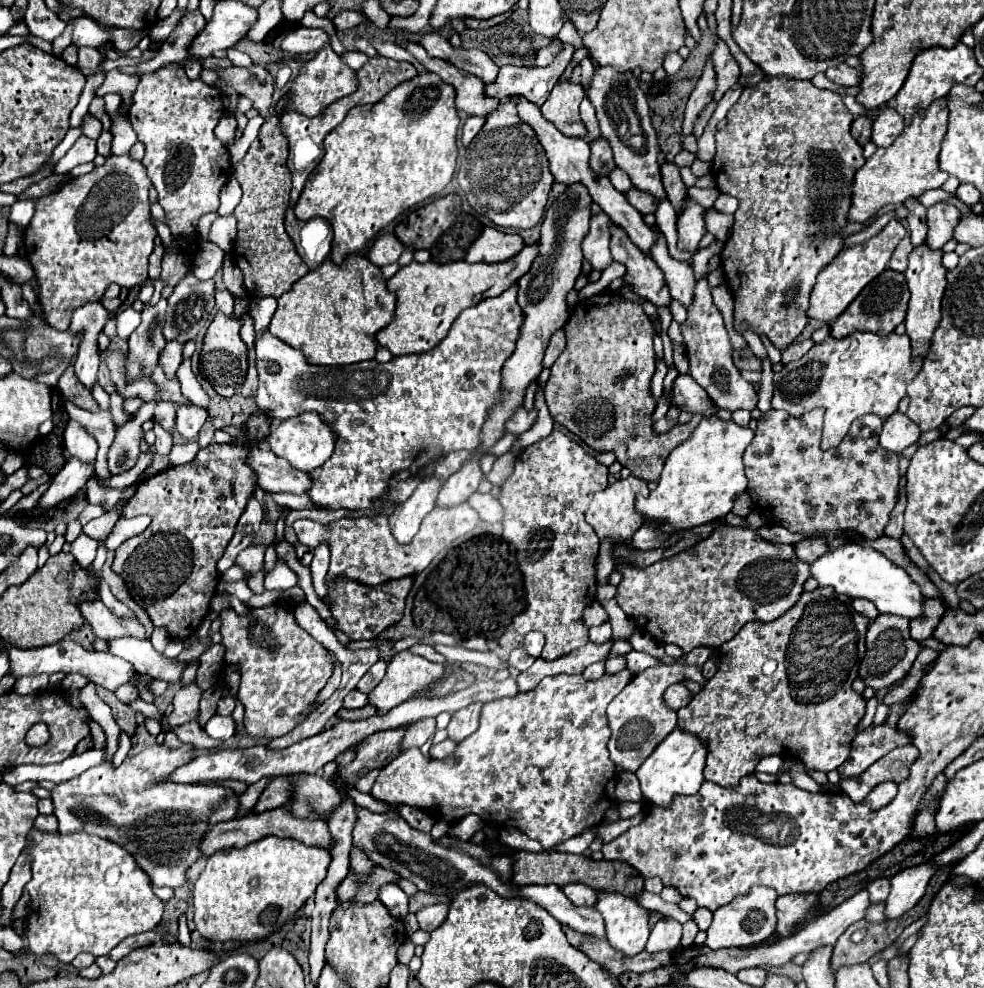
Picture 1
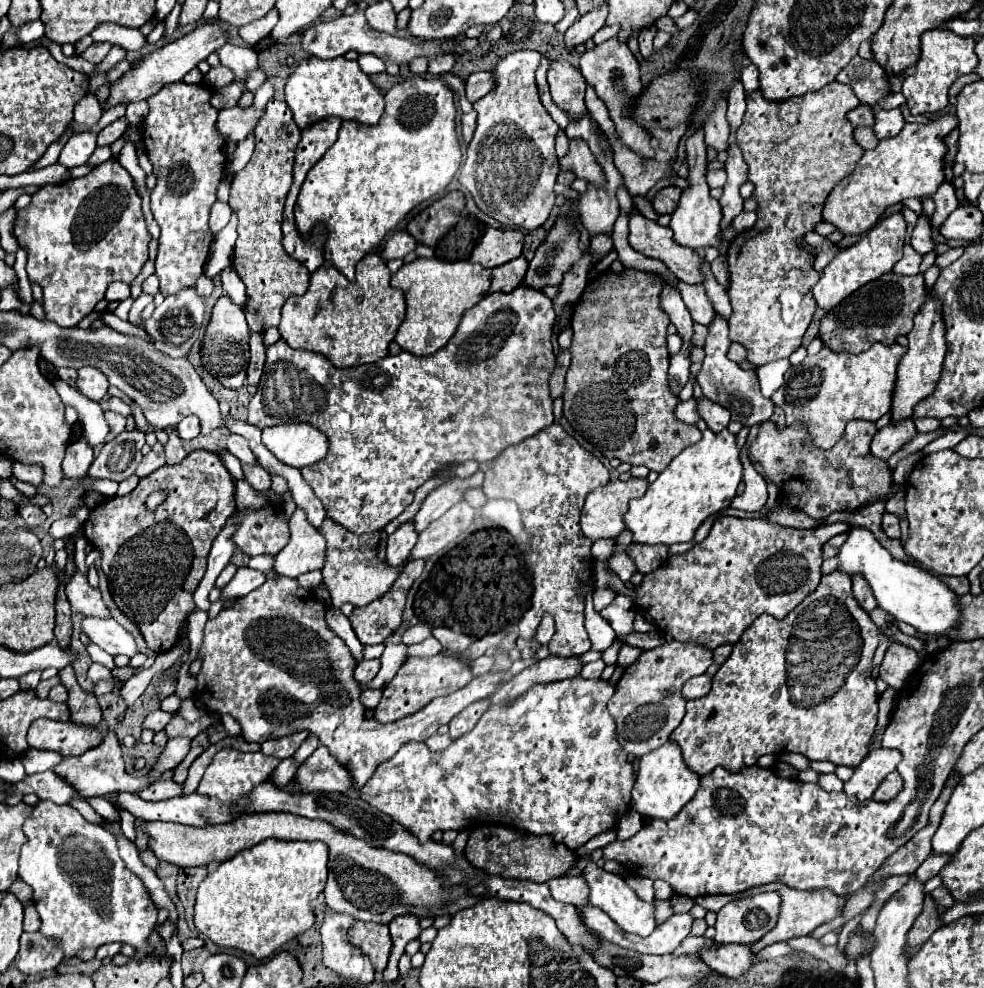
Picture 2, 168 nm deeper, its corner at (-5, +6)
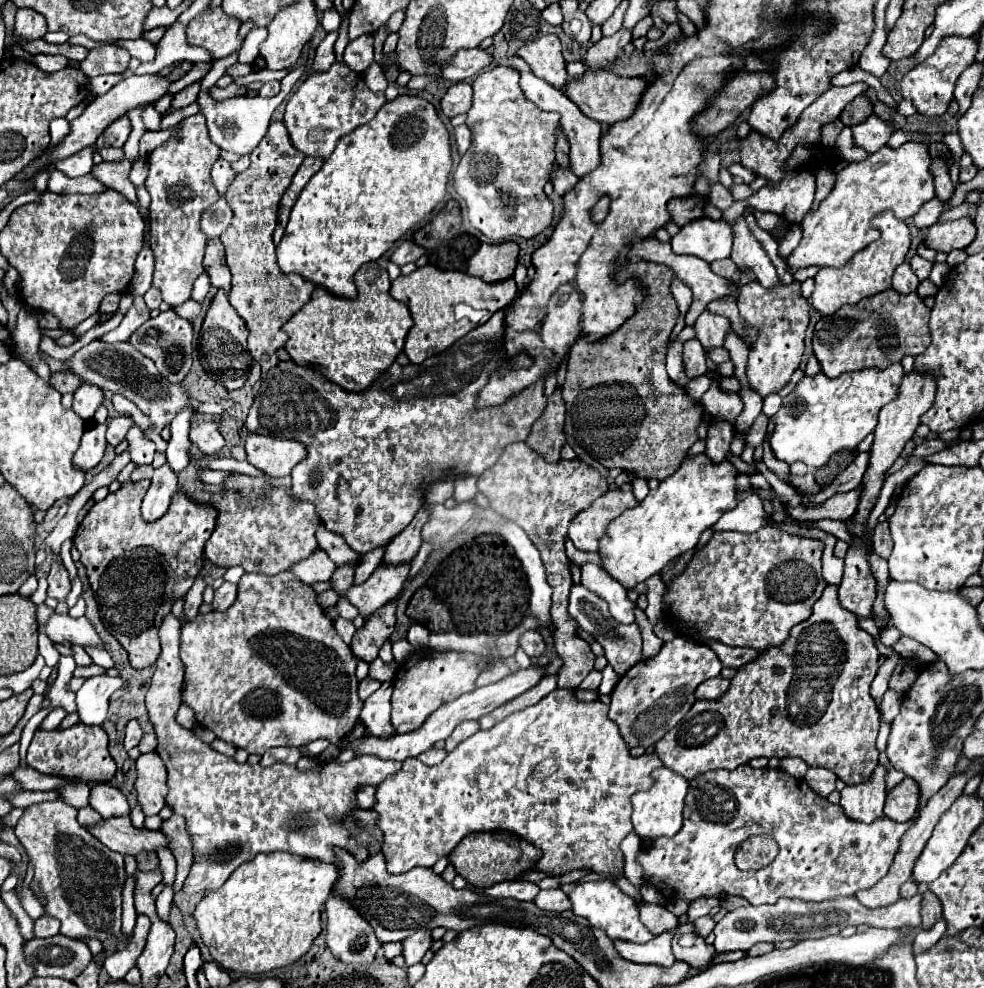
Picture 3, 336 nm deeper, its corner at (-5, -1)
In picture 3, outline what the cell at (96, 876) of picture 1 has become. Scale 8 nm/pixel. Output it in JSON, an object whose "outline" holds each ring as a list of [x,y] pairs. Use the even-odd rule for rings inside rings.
{"outline":[[[43,801],[37,805],[25,807],[23,817],[15,825],[15,835],[27,849],[31,861],[35,863],[35,881],[39,883],[47,907],[45,915],[57,917],[61,921],[61,935],[71,939],[85,939],[95,937],[99,941],[105,941],[109,937],[117,937],[119,945],[127,945],[131,939],[121,933],[121,891],[123,883],[127,879],[123,855],[109,851],[103,843],[93,839],[93,835],[87,835],[85,827],[77,823],[77,809],[63,803],[63,801]]]}

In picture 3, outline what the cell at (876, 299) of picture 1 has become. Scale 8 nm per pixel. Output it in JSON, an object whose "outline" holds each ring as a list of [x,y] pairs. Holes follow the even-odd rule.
{"outline":[[[893,289],[861,299],[857,305],[841,307],[835,315],[821,317],[813,333],[815,357],[821,363],[821,371],[831,379],[847,371],[861,371],[865,367],[885,369],[899,363],[905,355],[917,357],[925,353],[929,343],[929,309],[923,299],[917,293],[901,295]]]}

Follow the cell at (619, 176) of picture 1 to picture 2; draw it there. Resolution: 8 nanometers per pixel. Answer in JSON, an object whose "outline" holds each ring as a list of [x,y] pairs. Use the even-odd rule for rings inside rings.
{"outline":[[[636,196],[633,201],[641,214],[643,214],[647,219],[655,221],[658,219],[659,215],[653,209],[651,203],[649,203],[643,196]]]}

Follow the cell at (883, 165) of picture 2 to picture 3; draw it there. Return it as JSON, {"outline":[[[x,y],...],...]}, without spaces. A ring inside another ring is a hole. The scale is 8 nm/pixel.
{"outline":[[[903,143],[897,149],[881,147],[877,153],[869,155],[865,161],[847,165],[837,175],[837,183],[835,183],[833,191],[829,193],[829,197],[819,203],[817,213],[811,211],[803,217],[803,221],[801,221],[803,239],[793,249],[793,253],[785,259],[789,273],[795,273],[795,271],[811,267],[811,265],[815,265],[815,267],[843,267],[845,263],[849,263],[849,259],[857,251],[865,249],[869,243],[879,239],[881,233],[879,233],[879,229],[875,229],[871,225],[871,219],[875,215],[881,215],[887,209],[893,209],[895,217],[901,221],[913,217],[929,199],[935,197],[935,187],[933,187],[933,177],[931,177],[929,165],[931,165],[931,157],[929,157],[927,147],[923,143]]]}

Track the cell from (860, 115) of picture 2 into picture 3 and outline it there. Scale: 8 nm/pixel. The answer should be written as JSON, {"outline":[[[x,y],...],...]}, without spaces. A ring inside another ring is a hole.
{"outline":[[[857,95],[857,97],[841,111],[839,119],[841,119],[847,127],[851,127],[853,123],[861,123],[861,119],[865,119],[865,117],[871,115],[871,113],[873,113],[873,103],[871,103],[867,97]]]}

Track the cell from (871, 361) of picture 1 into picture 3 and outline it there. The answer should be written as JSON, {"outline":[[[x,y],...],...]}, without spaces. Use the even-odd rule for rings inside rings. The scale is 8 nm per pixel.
{"outline":[[[901,363],[885,371],[861,369],[829,379],[823,373],[817,377],[803,377],[797,389],[783,399],[781,409],[775,413],[775,431],[769,439],[771,451],[779,461],[801,461],[813,469],[823,467],[829,457],[843,449],[857,449],[857,445],[875,429],[877,415],[883,405],[899,395],[903,379]]]}

